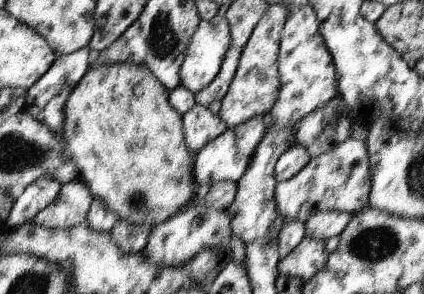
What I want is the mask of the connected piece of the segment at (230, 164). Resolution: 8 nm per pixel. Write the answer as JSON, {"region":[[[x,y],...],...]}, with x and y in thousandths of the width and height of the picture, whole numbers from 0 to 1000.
{"region":[[[613,388],[559,432],[542,432],[521,466],[505,469],[505,480],[493,493],[476,497],[476,507],[465,520],[465,561],[458,565],[458,616],[467,619],[469,633],[486,626],[493,636],[521,616],[557,622],[568,616],[578,602],[580,578],[587,578],[590,551],[597,548],[618,469],[625,469],[630,439],[627,405]]]}

